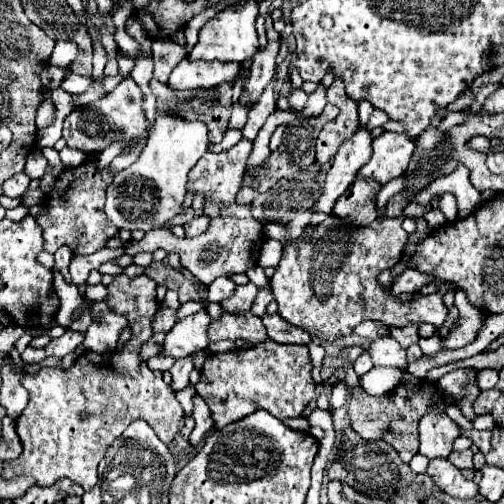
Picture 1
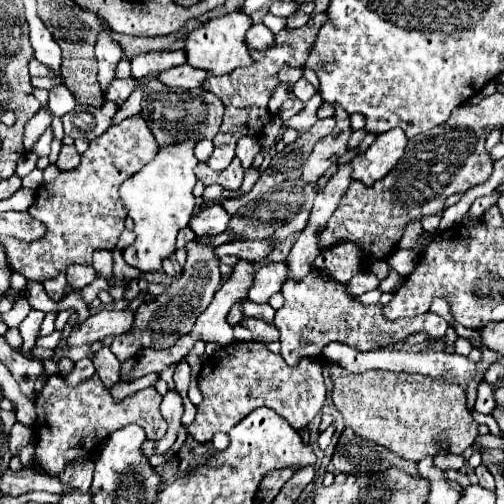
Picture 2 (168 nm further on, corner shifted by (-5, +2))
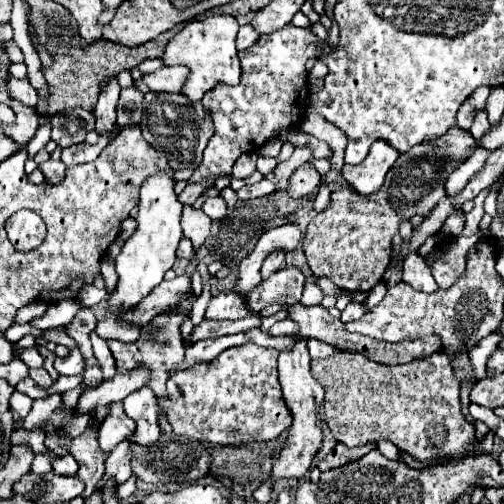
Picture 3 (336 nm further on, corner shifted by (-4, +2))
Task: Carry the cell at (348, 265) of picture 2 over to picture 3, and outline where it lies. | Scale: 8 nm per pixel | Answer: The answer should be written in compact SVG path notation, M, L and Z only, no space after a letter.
M313 277L309 283L305 283L305 291L303 291L301 303L305 303L305 307L313 307L313 305L319 305L321 299L323 299L323 291L317 285L317 277Z

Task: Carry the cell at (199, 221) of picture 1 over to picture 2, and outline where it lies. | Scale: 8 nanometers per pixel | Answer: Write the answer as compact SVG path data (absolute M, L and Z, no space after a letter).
M212 205L206 207L204 211L200 211L192 221L190 221L190 229L196 233L196 237L204 237L204 235L220 235L226 225L228 225L230 215L226 213L224 207L220 205Z

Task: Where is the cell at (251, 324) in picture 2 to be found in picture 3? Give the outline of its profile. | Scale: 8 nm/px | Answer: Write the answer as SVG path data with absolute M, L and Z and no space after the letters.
M291 319L277 321L277 323L269 329L269 333L271 333L271 335L293 335L295 331L299 331L299 329L295 327L295 321L291 321Z

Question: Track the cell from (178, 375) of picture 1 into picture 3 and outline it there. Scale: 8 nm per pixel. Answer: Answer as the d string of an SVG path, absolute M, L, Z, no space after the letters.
M123 441L123 443L119 443L119 447L115 447L115 451L109 453L109 457L105 461L103 483L107 483L107 479L115 479L115 487L123 485L131 477L129 463L131 463L131 449L129 449L129 443Z

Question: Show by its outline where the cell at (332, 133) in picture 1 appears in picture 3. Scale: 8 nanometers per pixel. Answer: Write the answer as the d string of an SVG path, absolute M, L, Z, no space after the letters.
M301 165L289 179L289 185L287 185L287 193L289 197L293 199L301 199L301 197L307 197L311 193L315 193L315 189L319 187L319 173L311 167L311 165Z

